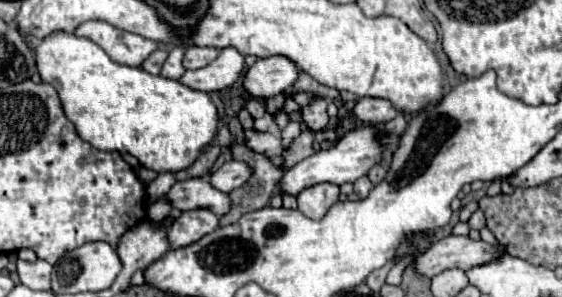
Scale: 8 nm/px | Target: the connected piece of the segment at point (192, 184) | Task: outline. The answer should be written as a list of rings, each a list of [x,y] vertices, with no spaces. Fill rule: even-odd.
[[[186,179],[176,181],[166,195],[168,203],[174,209],[210,209],[216,215],[224,215],[230,209],[230,197],[214,189],[206,179]]]

